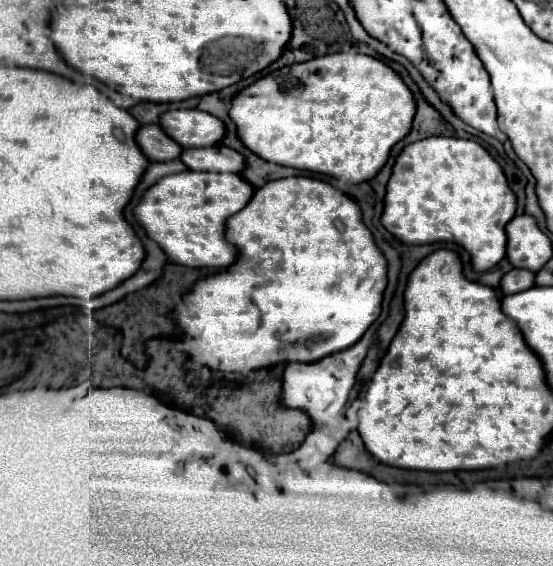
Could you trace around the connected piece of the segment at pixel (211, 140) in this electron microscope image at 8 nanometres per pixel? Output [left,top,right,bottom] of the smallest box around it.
[161,110,225,148]

